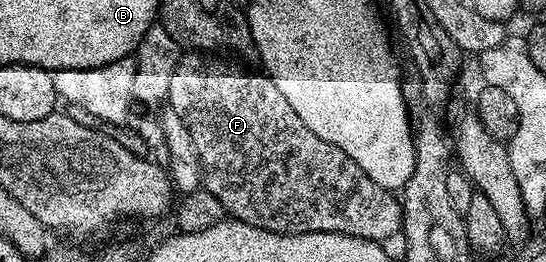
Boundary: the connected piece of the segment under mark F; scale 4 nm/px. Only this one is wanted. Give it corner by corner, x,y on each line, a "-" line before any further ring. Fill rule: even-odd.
188,51
181,56
174,76
170,78
167,104
171,112
176,113
178,119
182,119
182,123
186,123
186,131
190,131
190,139
194,139
194,147
198,151
198,159
202,167
203,188
208,189
209,193
218,199
229,218
245,221
254,227
262,227
266,231
275,233
341,233
381,243
387,242
387,237
392,237
395,233
397,236
401,232
404,224
404,207
401,198
391,189
378,187
378,183
374,183
374,179
370,179
370,175
366,175
366,171
362,171
362,167
358,167
358,163
354,163
354,159
350,159
346,151
334,147
334,143
326,143
326,139
318,139
318,135
314,135
314,131
310,131
310,127
306,127
306,123
298,119
294,107
286,103
282,91
274,87
274,83
268,76
260,71
243,73
240,69
231,69
230,66
223,65
220,61
211,61
208,57
211,56
200,51

